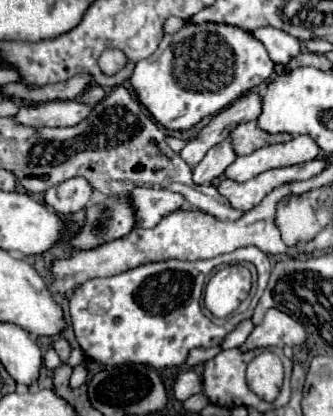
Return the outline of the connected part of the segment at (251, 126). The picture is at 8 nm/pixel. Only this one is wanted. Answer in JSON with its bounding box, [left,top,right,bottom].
[230,121,292,155]

